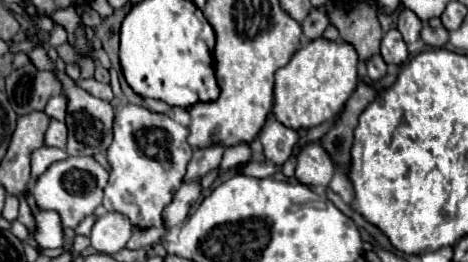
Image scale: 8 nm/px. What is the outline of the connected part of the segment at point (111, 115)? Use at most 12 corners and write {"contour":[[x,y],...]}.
{"contour":[[47,49],[31,63],[51,71],[67,97],[69,155],[107,153],[115,107],[85,93]]}

